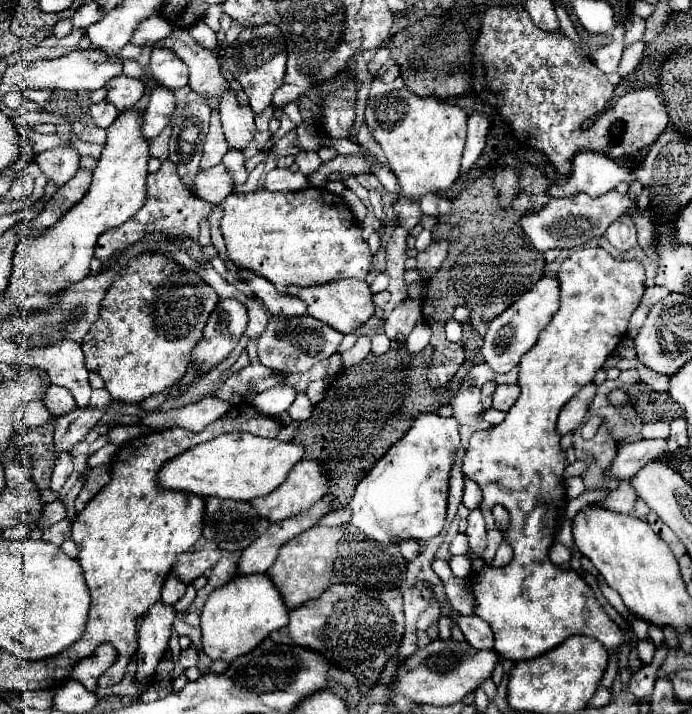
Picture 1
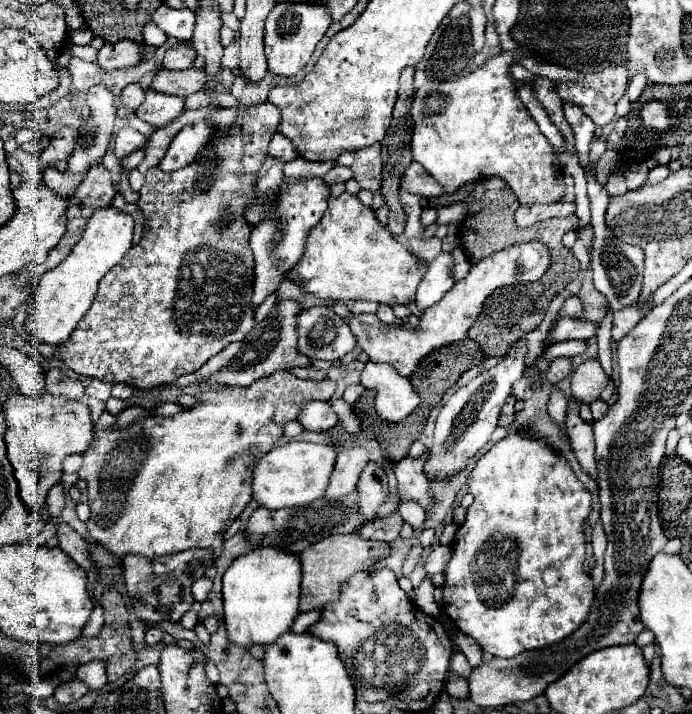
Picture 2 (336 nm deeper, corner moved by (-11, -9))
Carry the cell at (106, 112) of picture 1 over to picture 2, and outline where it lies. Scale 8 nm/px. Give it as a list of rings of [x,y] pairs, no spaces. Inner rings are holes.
[[[127,85],[123,91],[121,91],[121,97],[119,97],[119,103],[131,111],[135,111],[141,103],[143,103],[143,89],[139,85]]]

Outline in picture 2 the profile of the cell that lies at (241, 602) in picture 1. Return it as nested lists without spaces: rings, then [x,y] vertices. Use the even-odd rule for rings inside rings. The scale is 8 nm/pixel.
[[[263,547],[235,559],[223,575],[225,629],[229,643],[239,647],[269,645],[289,631],[299,615],[299,559],[287,551]]]

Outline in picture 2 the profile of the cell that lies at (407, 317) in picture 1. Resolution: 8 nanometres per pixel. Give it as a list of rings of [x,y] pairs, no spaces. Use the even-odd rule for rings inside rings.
[[[439,253],[439,257],[429,265],[427,275],[419,283],[415,295],[415,305],[421,313],[431,305],[435,305],[453,287],[455,281],[453,281],[451,267],[453,267],[451,253]]]

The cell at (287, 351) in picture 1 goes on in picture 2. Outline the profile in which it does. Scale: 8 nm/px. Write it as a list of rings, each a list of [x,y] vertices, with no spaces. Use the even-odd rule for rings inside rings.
[[[311,307],[297,315],[297,351],[309,359],[339,361],[355,349],[355,337],[331,307]]]

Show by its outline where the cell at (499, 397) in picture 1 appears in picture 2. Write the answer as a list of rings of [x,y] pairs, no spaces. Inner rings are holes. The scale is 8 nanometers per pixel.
[[[567,357],[555,359],[545,371],[545,373],[549,373],[549,385],[555,385],[555,381],[559,383],[561,379],[565,379],[569,375],[569,371],[571,371],[571,359],[567,359]]]

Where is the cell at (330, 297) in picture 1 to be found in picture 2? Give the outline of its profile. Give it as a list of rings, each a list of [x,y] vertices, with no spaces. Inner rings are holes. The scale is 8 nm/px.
[[[539,241],[521,243],[521,245],[509,247],[505,251],[499,251],[475,263],[465,279],[455,283],[455,287],[435,307],[429,307],[423,313],[421,323],[415,329],[405,329],[399,325],[385,325],[379,321],[375,313],[351,313],[349,317],[345,317],[345,321],[349,323],[357,339],[357,345],[369,355],[371,361],[389,363],[401,375],[409,377],[427,353],[431,353],[437,347],[443,347],[443,345],[449,345],[449,343],[455,343],[467,337],[467,329],[471,327],[473,319],[479,317],[483,301],[497,287],[521,283],[521,281],[537,281],[547,271],[547,267],[549,267],[549,251],[543,243]]]

